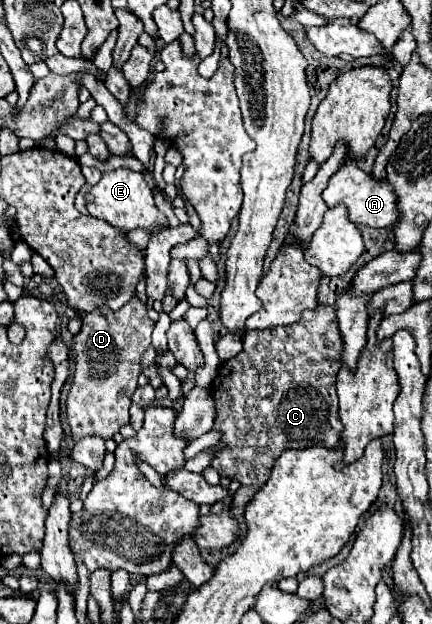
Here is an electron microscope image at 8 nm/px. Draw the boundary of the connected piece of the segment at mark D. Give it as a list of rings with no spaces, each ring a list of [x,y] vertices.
[[[133,295],[119,311],[95,307],[83,317],[81,329],[73,335],[73,383],[67,395],[67,421],[73,441],[97,435],[103,439],[119,433],[129,423],[131,395],[137,389],[141,359],[151,345],[153,321],[147,317],[145,303]]]

